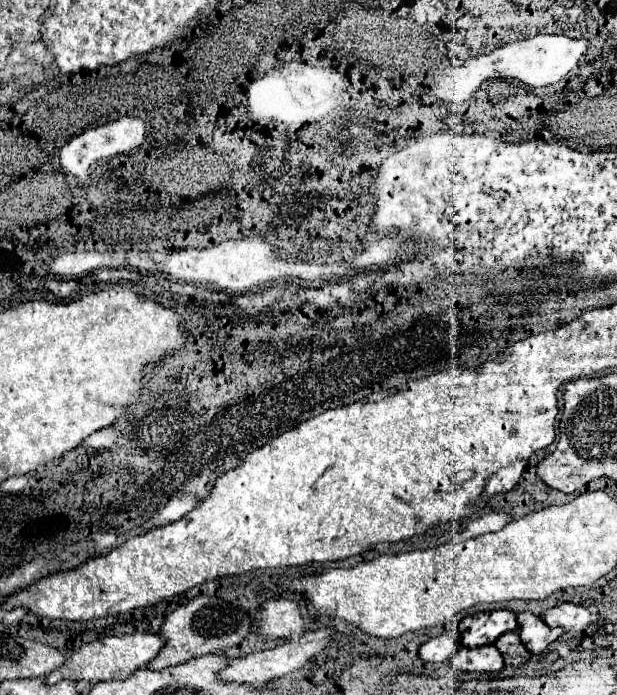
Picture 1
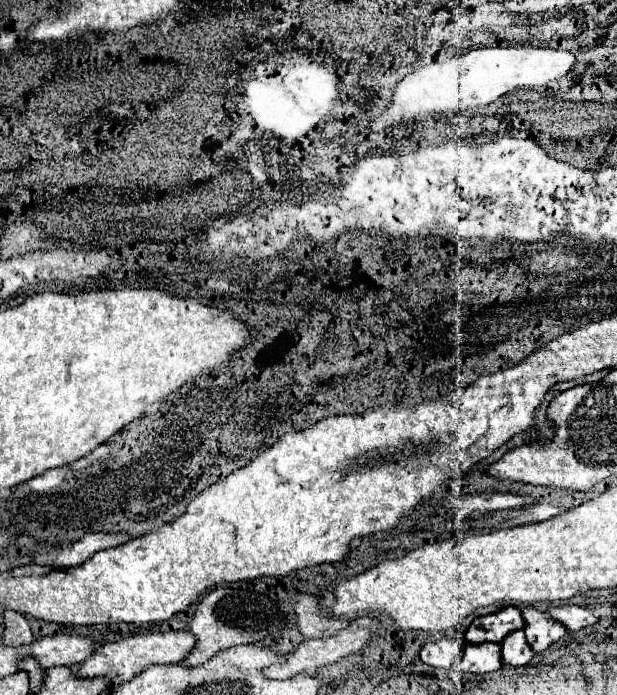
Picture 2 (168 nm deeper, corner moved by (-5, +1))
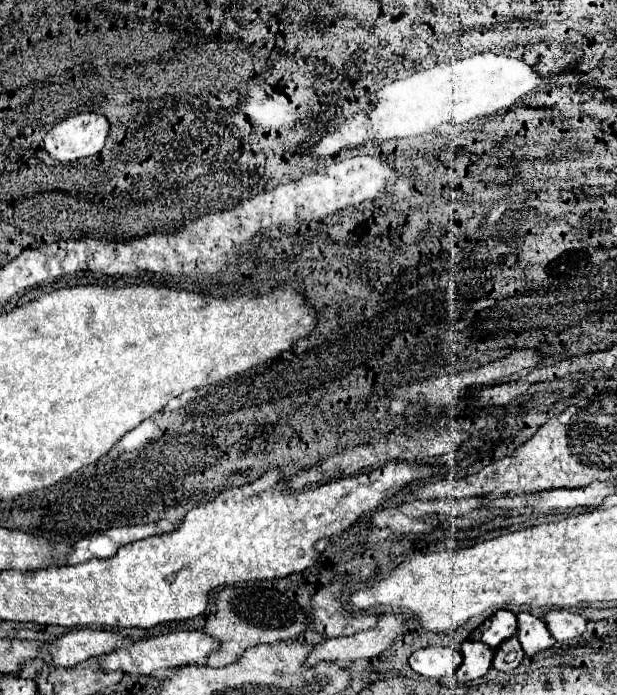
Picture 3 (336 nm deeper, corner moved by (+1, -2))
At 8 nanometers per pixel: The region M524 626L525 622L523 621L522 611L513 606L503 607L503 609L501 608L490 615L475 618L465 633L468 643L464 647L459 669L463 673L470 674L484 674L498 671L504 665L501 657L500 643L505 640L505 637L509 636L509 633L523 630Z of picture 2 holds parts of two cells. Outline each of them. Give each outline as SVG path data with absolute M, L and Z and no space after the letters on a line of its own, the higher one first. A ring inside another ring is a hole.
M503 607L490 615L477 617L465 633L466 641L472 644L502 643L509 633L523 630L522 611L517 607Z
M467 643L459 669L463 673L484 674L498 671L503 665L500 643Z

